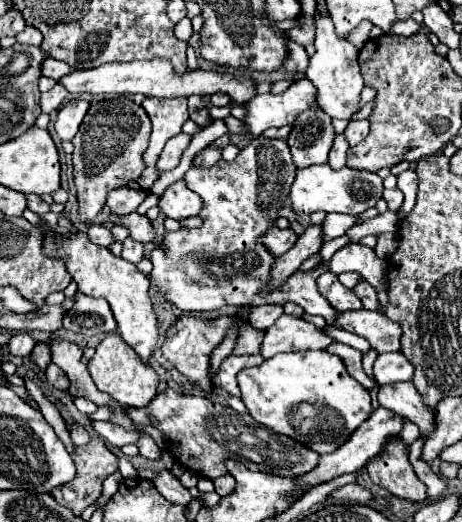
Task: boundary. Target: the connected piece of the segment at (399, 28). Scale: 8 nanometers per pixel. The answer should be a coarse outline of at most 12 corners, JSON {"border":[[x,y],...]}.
{"border":[[413,19],[393,21],[387,33],[413,35],[419,23]]}

